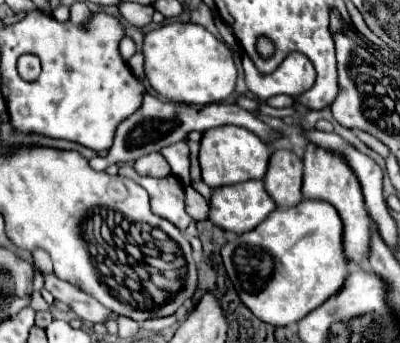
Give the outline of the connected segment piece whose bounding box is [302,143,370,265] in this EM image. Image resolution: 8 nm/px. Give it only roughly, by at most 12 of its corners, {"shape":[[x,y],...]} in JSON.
{"shape":[[314,143],[304,151],[306,199],[336,207],[344,251],[360,265],[370,217],[352,167]]}

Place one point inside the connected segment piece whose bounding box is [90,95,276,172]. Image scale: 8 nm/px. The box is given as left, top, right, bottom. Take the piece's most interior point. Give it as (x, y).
(157, 124)

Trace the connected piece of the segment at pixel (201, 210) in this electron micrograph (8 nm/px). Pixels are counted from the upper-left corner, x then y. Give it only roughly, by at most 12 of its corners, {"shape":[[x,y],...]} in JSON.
{"shape":[[186,187],[186,213],[194,221],[208,219],[204,197]]}

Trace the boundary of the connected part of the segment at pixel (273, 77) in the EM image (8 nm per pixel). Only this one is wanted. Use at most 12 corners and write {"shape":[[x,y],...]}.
{"shape":[[244,53],[248,89],[266,101],[300,95],[316,71],[302,53],[290,53],[274,73],[260,73]]}

